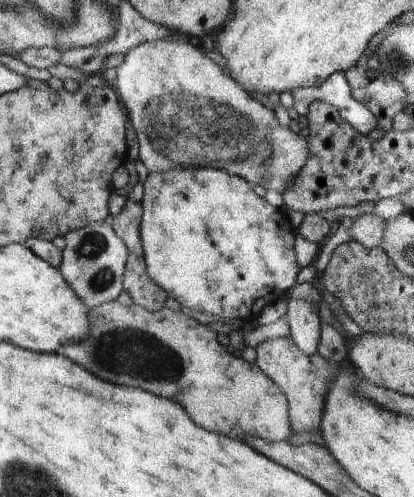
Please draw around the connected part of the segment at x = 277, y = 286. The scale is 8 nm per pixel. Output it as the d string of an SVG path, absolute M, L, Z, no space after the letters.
M178 168L176 170L166 170L166 172L149 172L143 184L144 195L141 200L143 215L140 225L140 240L142 240L142 248L144 248L146 272L150 274L152 282L158 284L168 294L168 297L172 296L176 302L188 306L190 310L200 310L204 314L216 316L222 322L224 320L249 320L255 319L261 314L265 306L280 300L294 286L296 277L301 270L294 250L296 230L291 227L286 210L273 207L266 199L254 193L253 186L248 184L244 178L222 169Z

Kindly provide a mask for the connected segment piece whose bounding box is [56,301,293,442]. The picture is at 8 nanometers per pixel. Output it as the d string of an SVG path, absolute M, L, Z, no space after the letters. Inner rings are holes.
M110 301L88 310L88 320L88 334L80 342L60 346L56 354L70 358L106 382L134 386L152 392L154 396L172 398L174 402L182 404L194 424L206 430L226 434L230 438L240 438L240 434L254 434L266 442L286 441L293 433L290 428L289 404L280 387L256 363L250 364L244 358L230 354L218 341L216 332L208 330L206 325L182 311L164 307L150 312L135 304L122 306L116 301Z

